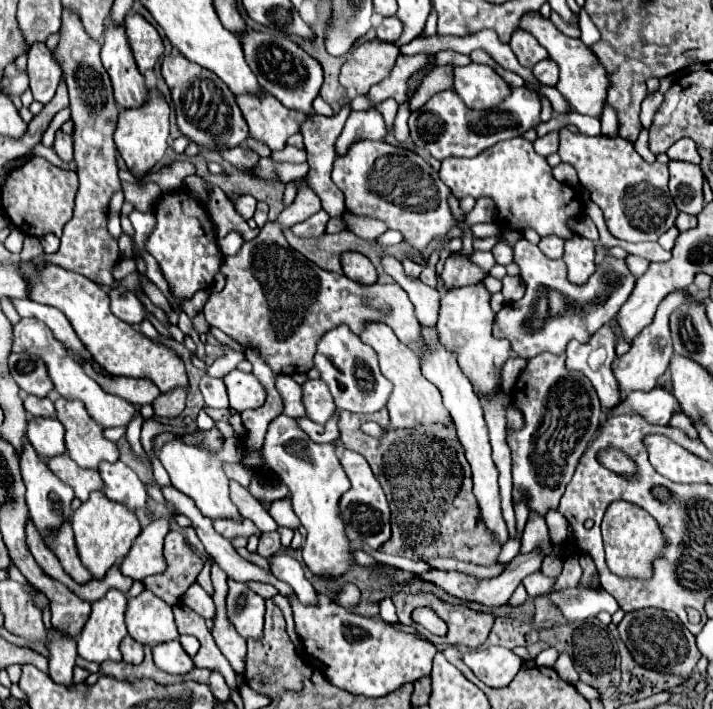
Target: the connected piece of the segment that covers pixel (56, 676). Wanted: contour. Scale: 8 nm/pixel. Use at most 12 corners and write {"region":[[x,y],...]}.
{"region":[[55,634],[49,644],[49,676],[73,684],[75,640]]}

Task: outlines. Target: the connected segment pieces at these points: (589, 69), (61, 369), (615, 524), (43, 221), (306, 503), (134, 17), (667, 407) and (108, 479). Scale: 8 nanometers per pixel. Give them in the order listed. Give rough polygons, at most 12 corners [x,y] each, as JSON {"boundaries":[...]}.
{"boundaries":[[[539,12],[525,30],[559,64],[557,90],[579,114],[601,116],[609,76],[579,38]],[[21,318],[13,352],[47,366],[55,390],[97,424],[127,428],[133,404],[103,392],[49,328]],[[631,502],[609,504],[607,568],[649,580],[665,550],[657,520]],[[29,158],[1,186],[1,208],[27,236],[73,214],[77,174]],[[271,420],[263,458],[289,488],[315,574],[349,568],[337,514],[349,480],[333,444]],[[137,12],[125,30],[139,70],[153,68],[165,50],[159,32]],[[661,386],[629,392],[605,418],[637,414],[667,426],[675,396]],[[123,462],[99,466],[109,500],[147,508],[145,484]]]}

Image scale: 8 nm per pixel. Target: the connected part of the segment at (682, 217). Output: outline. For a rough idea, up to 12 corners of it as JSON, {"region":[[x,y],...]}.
{"region":[[679,212],[677,226],[681,232],[695,228],[697,216]]}

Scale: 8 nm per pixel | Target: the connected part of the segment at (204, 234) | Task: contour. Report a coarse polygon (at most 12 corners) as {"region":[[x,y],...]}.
{"region":[[183,192],[163,194],[145,248],[179,298],[211,288],[215,224]]}

